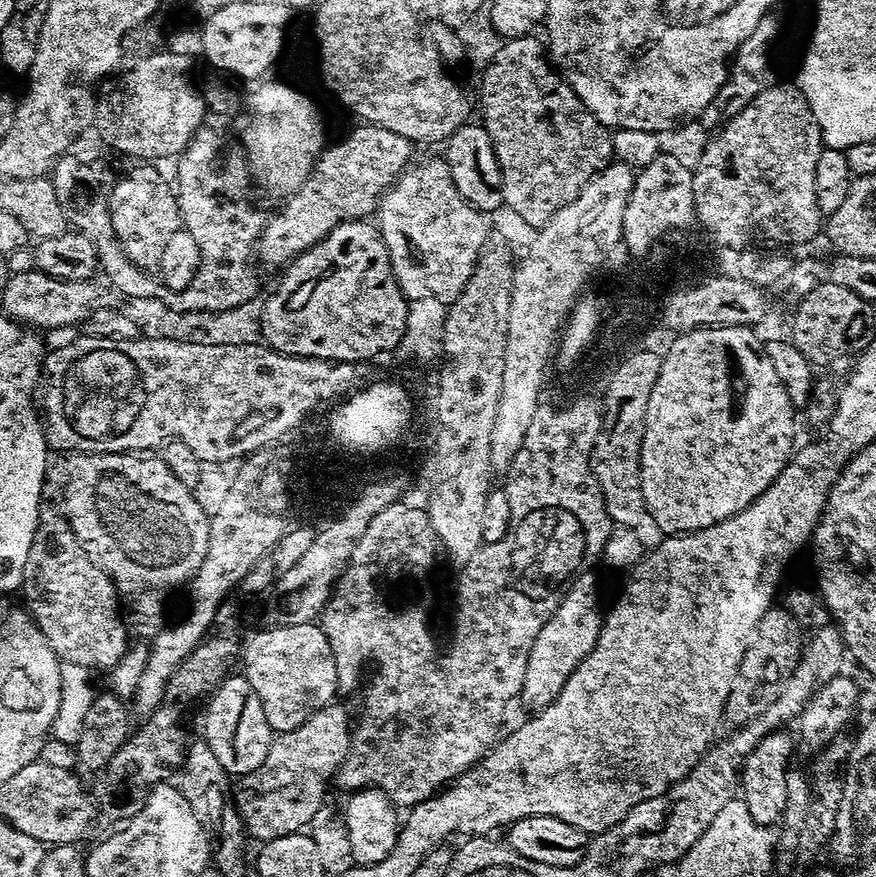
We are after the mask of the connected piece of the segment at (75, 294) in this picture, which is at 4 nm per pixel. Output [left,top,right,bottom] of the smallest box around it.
[2,270,104,329]

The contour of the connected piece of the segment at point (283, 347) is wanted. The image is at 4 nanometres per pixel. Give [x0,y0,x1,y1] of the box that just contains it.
[258,219,409,362]

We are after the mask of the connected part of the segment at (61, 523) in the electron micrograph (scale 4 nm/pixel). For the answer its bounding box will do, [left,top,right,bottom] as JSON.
[23,507,130,670]

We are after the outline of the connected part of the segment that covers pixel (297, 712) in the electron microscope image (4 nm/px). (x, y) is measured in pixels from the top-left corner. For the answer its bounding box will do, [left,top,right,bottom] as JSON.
[242,623,338,734]

